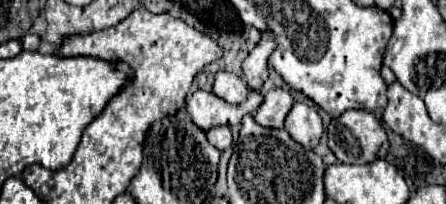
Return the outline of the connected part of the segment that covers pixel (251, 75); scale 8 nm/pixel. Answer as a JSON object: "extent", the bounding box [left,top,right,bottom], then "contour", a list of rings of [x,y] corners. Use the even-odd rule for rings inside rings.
{"extent":[242,32,276,92],"contour":[[[264,32],[260,44],[244,60],[242,78],[248,86],[248,90],[264,92],[264,82],[268,80],[268,66],[266,64],[268,64],[268,56],[274,52],[274,46],[276,46],[274,36],[270,32]]]}

